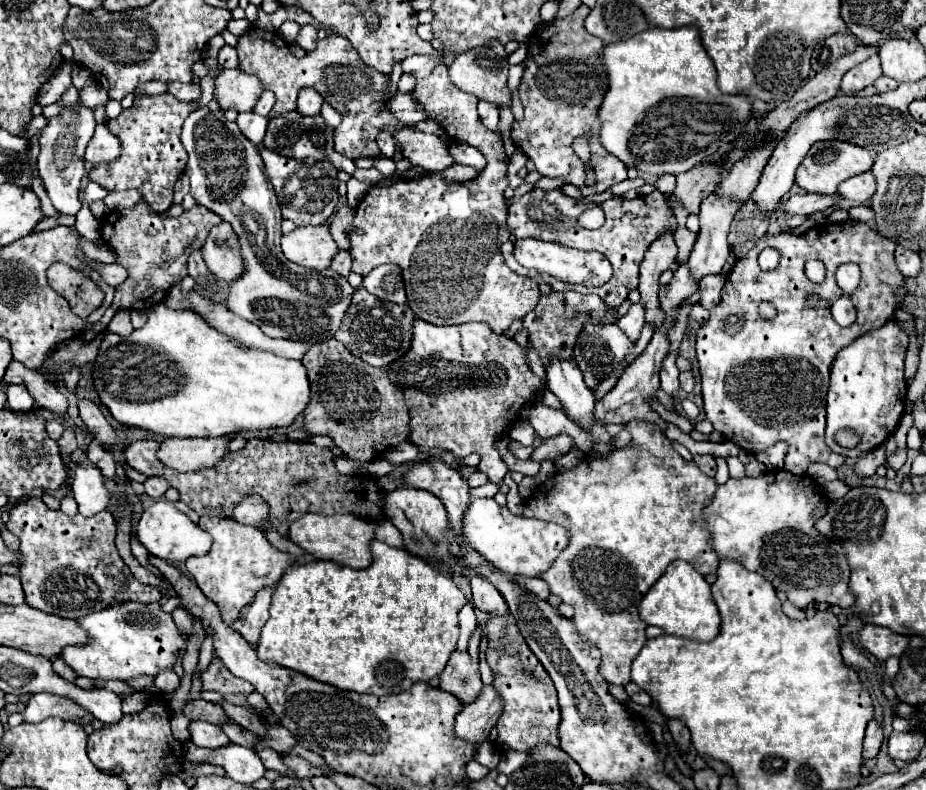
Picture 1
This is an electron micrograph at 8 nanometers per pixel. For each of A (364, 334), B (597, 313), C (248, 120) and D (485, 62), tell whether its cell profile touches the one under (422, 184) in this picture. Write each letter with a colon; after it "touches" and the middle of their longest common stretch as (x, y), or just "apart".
A: touches (411, 310)
B: touches (533, 308)
C: apart
D: touches (459, 87)

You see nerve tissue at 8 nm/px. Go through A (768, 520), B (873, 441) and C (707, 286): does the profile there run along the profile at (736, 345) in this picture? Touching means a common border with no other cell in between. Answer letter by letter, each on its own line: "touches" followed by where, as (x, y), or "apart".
A: touches (793, 473)
B: touches (828, 387)
C: touches (719, 301)

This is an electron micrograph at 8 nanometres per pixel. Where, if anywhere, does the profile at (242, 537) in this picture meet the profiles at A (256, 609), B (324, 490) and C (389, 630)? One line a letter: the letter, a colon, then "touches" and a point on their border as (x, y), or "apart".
A: touches (251, 602)
B: touches (216, 515)
C: touches (283, 573)

